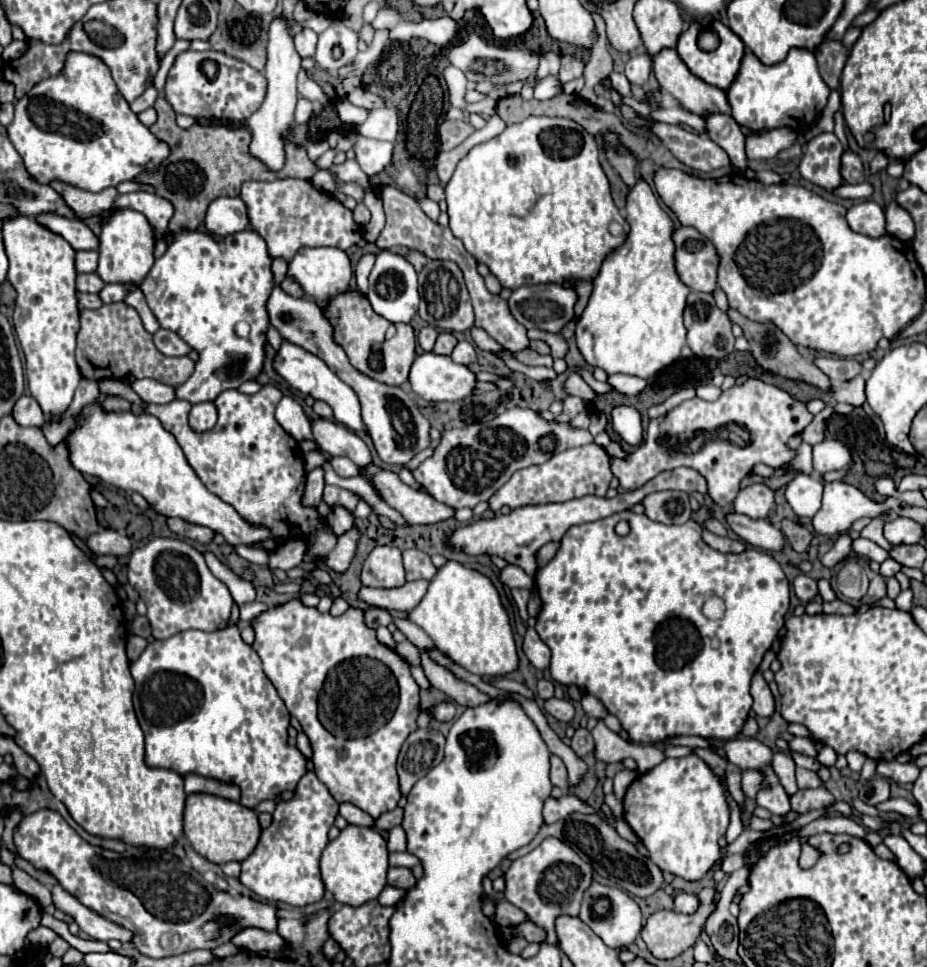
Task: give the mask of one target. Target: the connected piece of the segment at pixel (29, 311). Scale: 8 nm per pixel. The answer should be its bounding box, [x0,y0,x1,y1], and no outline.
[4,215,80,415]

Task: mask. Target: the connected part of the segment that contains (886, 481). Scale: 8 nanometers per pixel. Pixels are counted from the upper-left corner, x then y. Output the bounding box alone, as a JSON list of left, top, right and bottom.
[876,477,896,497]

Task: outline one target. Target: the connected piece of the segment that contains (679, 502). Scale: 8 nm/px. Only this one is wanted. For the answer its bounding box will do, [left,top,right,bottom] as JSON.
[644,491,692,523]

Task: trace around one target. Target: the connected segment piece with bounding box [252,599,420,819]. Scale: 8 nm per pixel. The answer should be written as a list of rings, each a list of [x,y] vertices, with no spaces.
[[[292,599],[292,601],[284,603],[284,605],[270,607],[266,613],[258,615],[252,627],[254,627],[254,631],[256,631],[256,641],[252,643],[252,647],[254,647],[256,653],[260,655],[268,679],[272,681],[272,685],[274,685],[276,691],[278,691],[278,695],[280,695],[282,701],[286,703],[290,715],[300,721],[302,731],[308,735],[308,739],[310,739],[310,743],[312,743],[312,749],[314,749],[314,757],[312,757],[314,773],[316,773],[316,777],[328,787],[330,795],[332,795],[338,803],[346,803],[346,801],[348,801],[348,803],[354,803],[354,805],[360,807],[362,811],[370,813],[374,819],[380,817],[380,815],[386,813],[386,811],[396,809],[396,807],[398,807],[398,801],[400,801],[396,759],[398,759],[400,747],[402,747],[402,743],[406,741],[406,737],[418,727],[418,725],[416,725],[416,717],[418,717],[418,711],[420,711],[420,699],[418,699],[420,687],[418,687],[416,681],[412,679],[408,663],[406,663],[404,659],[400,659],[398,653],[394,653],[392,649],[380,645],[378,639],[376,639],[376,631],[370,629],[370,627],[366,627],[364,617],[362,617],[362,611],[360,611],[360,609],[352,609],[352,607],[350,607],[344,615],[332,617],[330,613],[318,613],[318,609],[304,607],[298,599]]]

